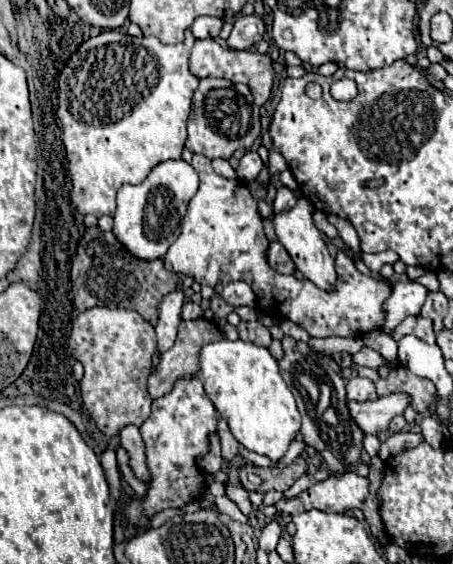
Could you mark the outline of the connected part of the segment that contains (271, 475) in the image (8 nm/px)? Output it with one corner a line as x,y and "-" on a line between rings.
301,457
295,459
283,471
279,471
277,467
261,469
261,467
255,467
253,463
245,463
239,469
239,481
247,491
257,491
257,493
267,493
271,489
287,491
305,471
307,471
307,463

